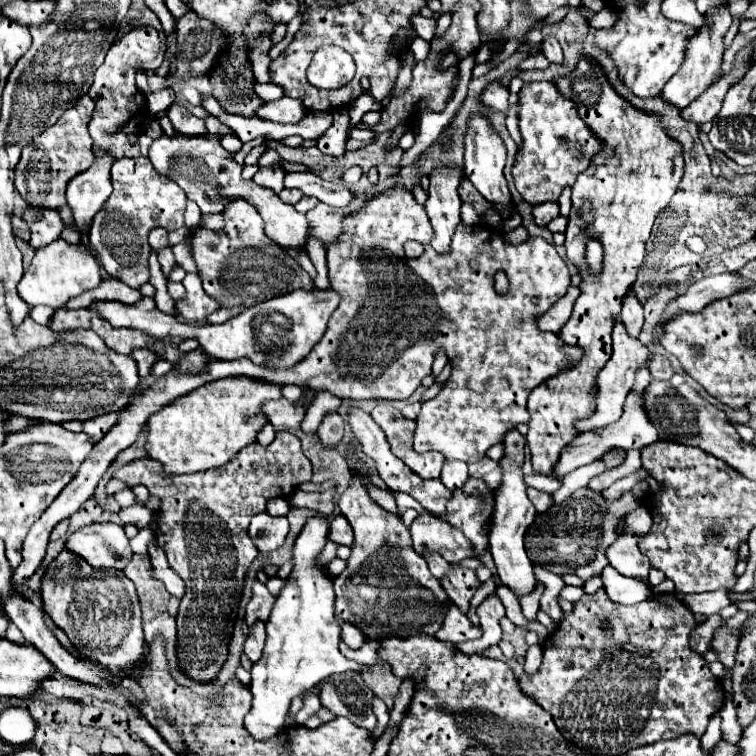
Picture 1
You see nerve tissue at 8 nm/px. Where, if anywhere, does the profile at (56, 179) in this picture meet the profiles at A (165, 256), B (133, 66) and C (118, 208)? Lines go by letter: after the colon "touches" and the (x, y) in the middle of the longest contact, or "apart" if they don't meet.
A: apart
B: touches (88, 124)
C: apart

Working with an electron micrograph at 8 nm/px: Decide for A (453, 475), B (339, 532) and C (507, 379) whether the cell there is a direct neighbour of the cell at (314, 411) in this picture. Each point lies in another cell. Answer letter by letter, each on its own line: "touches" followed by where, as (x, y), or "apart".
A: apart
B: apart
C: touches (331, 393)

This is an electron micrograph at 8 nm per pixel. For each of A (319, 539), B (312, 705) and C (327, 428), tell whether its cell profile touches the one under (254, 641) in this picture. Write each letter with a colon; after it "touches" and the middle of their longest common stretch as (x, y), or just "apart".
A: touches (263, 646)
B: apart
C: apart

